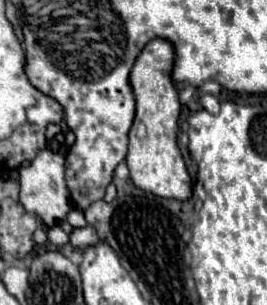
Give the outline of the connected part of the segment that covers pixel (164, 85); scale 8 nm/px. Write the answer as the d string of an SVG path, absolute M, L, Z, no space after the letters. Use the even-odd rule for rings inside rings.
M161 38L151 40L135 60L131 70L131 88L137 100L135 120L129 132L129 152L127 152L127 166L131 180L137 188L151 192L161 198L177 198L189 200L191 190L191 176L183 162L183 156L177 146L177 120L179 120L179 98L177 90L171 84L171 68L173 68L173 46Z

